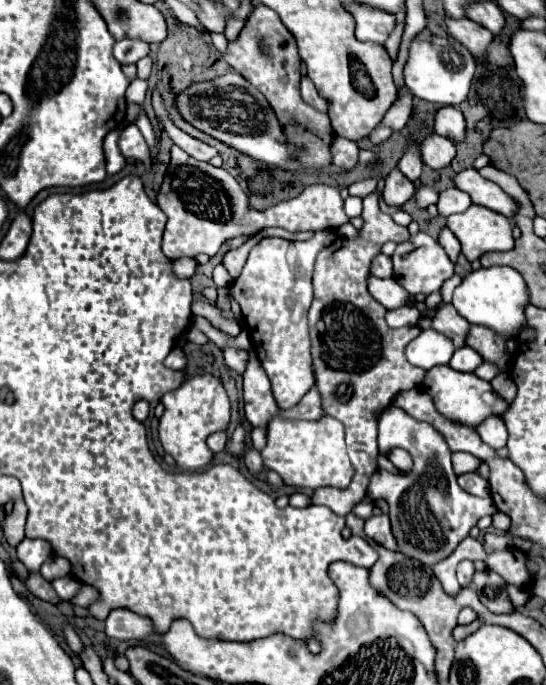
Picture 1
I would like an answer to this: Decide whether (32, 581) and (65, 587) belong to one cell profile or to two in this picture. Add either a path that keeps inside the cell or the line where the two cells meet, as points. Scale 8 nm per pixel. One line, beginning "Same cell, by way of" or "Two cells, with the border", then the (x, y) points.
Two cells, with the border (51, 582), (54, 591), (60, 598), (60, 601)

